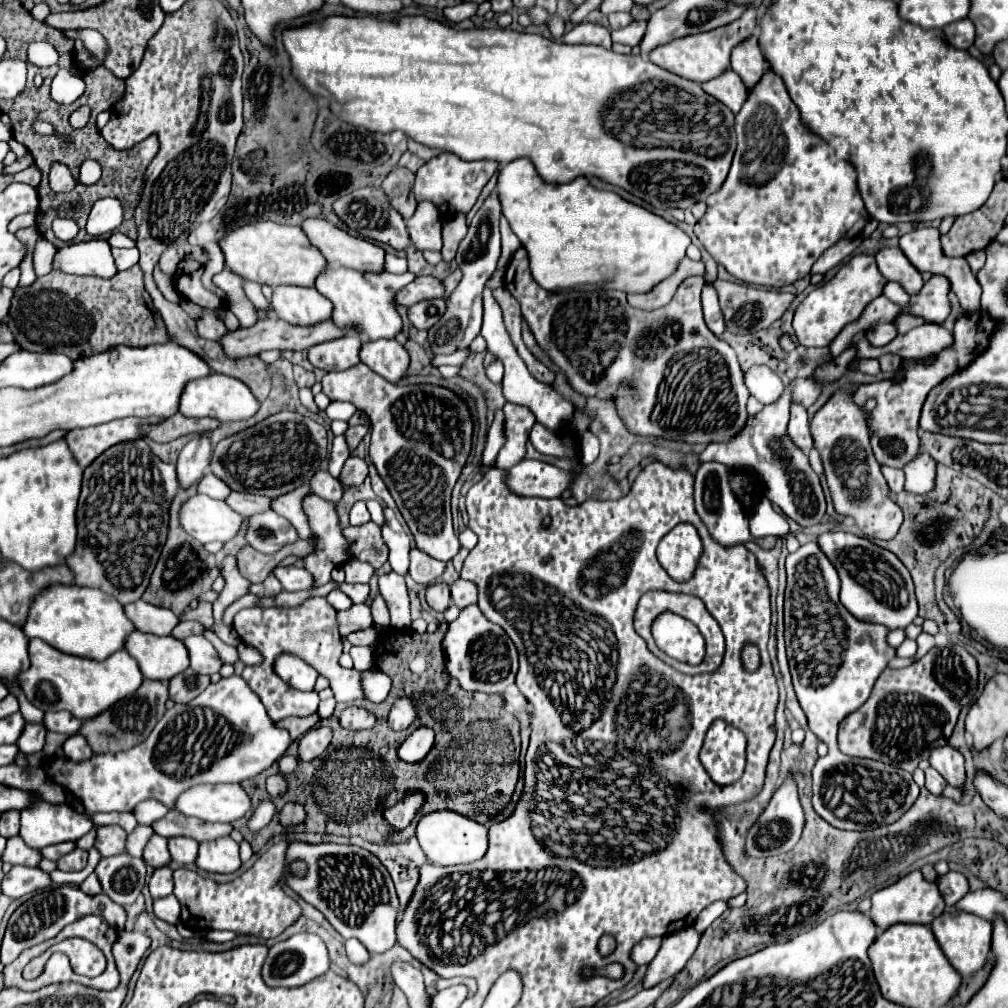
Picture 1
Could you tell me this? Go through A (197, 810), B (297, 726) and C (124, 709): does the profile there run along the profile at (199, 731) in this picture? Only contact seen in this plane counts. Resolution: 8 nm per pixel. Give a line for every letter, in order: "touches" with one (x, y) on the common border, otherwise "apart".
A: touches (202, 784)
B: touches (284, 729)
C: touches (136, 744)

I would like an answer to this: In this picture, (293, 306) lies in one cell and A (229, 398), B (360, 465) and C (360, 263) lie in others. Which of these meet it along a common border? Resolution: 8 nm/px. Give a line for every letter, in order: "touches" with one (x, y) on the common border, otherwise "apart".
A: apart
B: apart
C: apart

